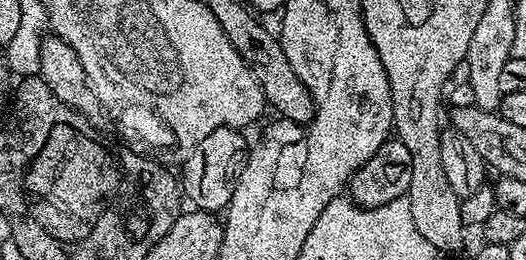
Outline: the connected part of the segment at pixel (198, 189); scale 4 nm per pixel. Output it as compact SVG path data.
M235 128L211 130L211 134L207 134L207 138L203 138L203 142L199 142L199 146L195 146L193 153L186 158L183 165L185 173L180 173L179 183L184 199L188 203L190 200L194 209L217 214L229 207L247 155L247 143L241 136L244 135Z

